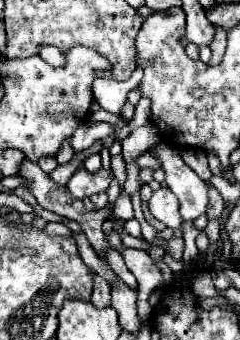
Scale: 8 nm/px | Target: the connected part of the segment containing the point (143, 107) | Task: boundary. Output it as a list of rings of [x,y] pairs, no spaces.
[[[142,97],[137,106],[135,106],[133,119],[129,121],[126,126],[123,126],[121,130],[117,130],[117,132],[115,132],[115,140],[117,140],[117,142],[121,142],[121,140],[129,136],[135,128],[139,128],[147,124],[147,122],[150,121],[150,118],[150,100]]]

